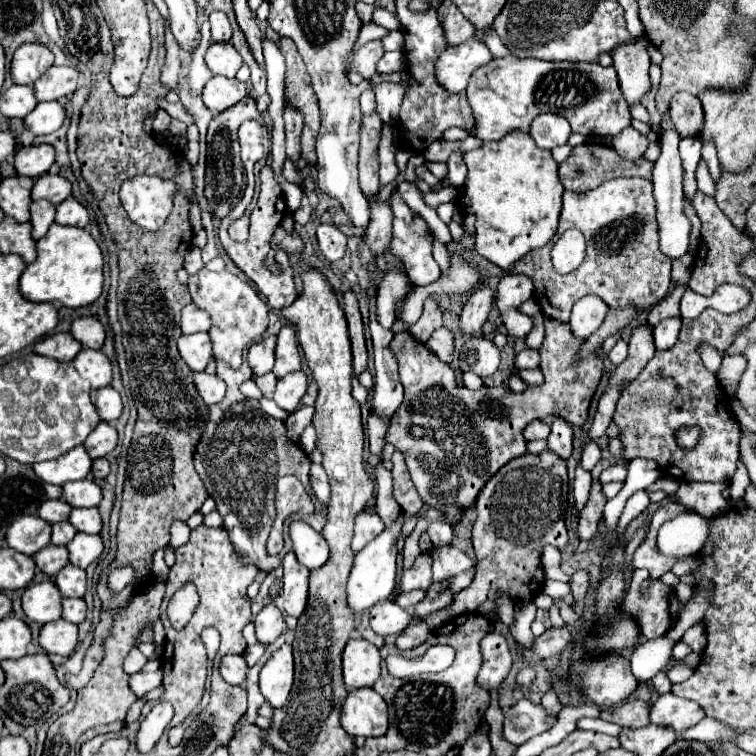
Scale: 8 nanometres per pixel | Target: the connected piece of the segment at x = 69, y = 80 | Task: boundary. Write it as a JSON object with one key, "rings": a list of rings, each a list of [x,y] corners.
{"rings":[[[52,66],[36,84],[34,94],[38,102],[62,100],[78,86],[78,70],[72,66]]]}

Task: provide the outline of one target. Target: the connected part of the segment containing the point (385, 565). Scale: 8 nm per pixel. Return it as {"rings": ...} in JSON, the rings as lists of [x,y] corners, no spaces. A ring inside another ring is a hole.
{"rings":[[[398,514],[398,518],[388,528],[384,528],[380,536],[376,536],[362,552],[356,554],[356,560],[346,584],[346,602],[356,616],[372,608],[376,602],[390,598],[396,584],[396,540],[398,540],[400,528],[402,528],[402,516]]]}

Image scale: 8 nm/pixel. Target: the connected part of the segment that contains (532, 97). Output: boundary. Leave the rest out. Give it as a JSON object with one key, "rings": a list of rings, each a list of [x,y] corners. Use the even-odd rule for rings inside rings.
{"rings":[[[514,56],[490,60],[472,74],[466,94],[476,120],[474,136],[484,142],[500,140],[516,128],[528,132],[534,116],[542,112],[564,116],[572,130],[584,136],[618,134],[632,120],[620,94],[616,70],[588,62],[544,62]]]}

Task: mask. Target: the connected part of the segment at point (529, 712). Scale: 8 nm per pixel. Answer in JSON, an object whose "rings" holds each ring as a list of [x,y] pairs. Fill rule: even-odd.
{"rings":[[[520,700],[504,714],[502,736],[506,742],[520,746],[536,734],[546,732],[556,724],[554,716],[548,716],[540,704],[532,704],[528,700]]]}

